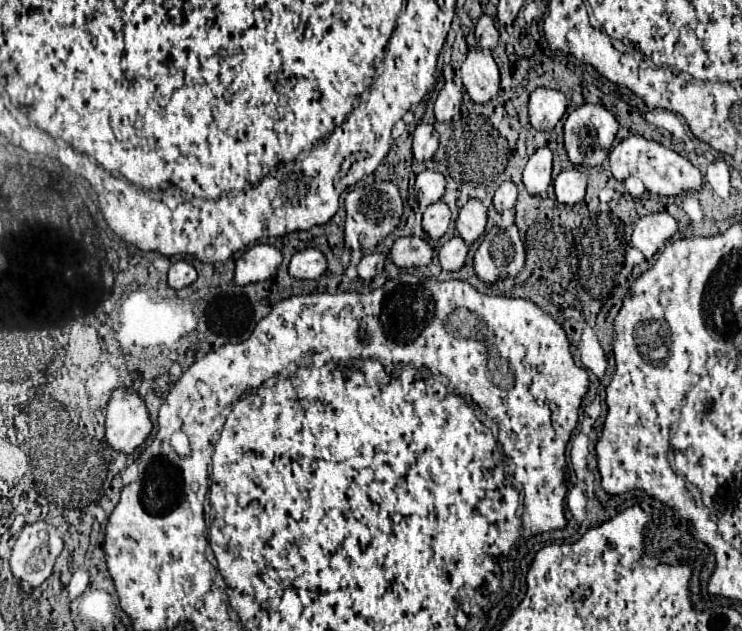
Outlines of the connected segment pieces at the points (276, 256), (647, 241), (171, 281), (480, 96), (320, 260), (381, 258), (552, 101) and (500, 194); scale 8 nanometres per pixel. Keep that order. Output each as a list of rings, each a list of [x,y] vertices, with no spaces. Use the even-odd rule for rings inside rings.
[[[256,245],[248,249],[238,261],[234,271],[236,285],[248,285],[256,281],[270,279],[282,263],[282,253],[272,245]]]
[[[660,211],[660,213],[650,213],[650,215],[644,215],[638,223],[636,223],[636,229],[632,233],[632,245],[638,247],[644,257],[650,261],[652,255],[656,251],[660,251],[664,247],[664,243],[678,231],[678,221],[666,213],[666,211]]]
[[[176,261],[168,271],[168,285],[178,291],[178,289],[192,285],[196,281],[196,277],[198,277],[198,273],[196,273],[194,265],[190,265],[188,261]]]
[[[472,49],[462,63],[462,81],[474,103],[490,101],[500,91],[500,73],[492,53]]]
[[[304,249],[290,259],[288,271],[296,279],[318,279],[320,275],[324,275],[326,267],[328,263],[320,249]]]
[[[368,253],[368,255],[364,255],[362,261],[358,263],[360,279],[372,281],[376,275],[380,275],[382,269],[384,269],[384,261],[386,261],[384,253]]]
[[[540,87],[530,95],[530,123],[540,131],[552,131],[566,113],[568,99],[558,89]]]
[[[504,181],[496,193],[494,193],[494,207],[498,213],[506,211],[506,209],[512,209],[514,203],[516,203],[516,197],[518,197],[518,189],[516,189],[516,183],[514,181]]]

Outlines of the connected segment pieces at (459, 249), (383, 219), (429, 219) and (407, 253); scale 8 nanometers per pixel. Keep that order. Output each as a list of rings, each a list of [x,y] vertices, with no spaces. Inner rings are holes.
[[[454,235],[448,243],[442,245],[438,257],[440,257],[440,265],[444,271],[458,271],[464,265],[468,253],[468,245],[462,241],[460,235]]]
[[[374,181],[370,185],[364,185],[360,189],[346,191],[344,197],[344,209],[346,209],[346,227],[344,227],[344,241],[350,249],[374,249],[390,231],[396,229],[402,217],[402,197],[400,189],[392,181]]]
[[[438,201],[438,203],[426,207],[422,227],[432,239],[440,239],[450,227],[450,217],[452,217],[452,213],[450,213],[448,205],[444,201]]]
[[[410,235],[396,239],[392,247],[392,261],[398,267],[422,267],[432,261],[432,247],[426,239]]]

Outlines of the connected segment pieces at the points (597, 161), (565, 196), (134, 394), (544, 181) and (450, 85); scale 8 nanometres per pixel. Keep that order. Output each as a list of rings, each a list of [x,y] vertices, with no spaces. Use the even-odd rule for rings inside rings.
[[[586,103],[586,105],[576,107],[564,123],[564,147],[566,147],[570,161],[574,165],[582,165],[582,167],[602,165],[602,161],[608,157],[608,151],[614,143],[616,131],[618,131],[616,117],[608,109],[604,109],[602,105]]]
[[[582,167],[564,169],[554,181],[558,201],[560,203],[580,203],[586,195],[586,183],[588,183],[588,175]]]
[[[116,389],[106,407],[106,441],[112,449],[134,453],[152,431],[144,399],[136,389]]]
[[[540,147],[528,159],[522,181],[532,195],[538,195],[538,193],[546,191],[546,187],[550,185],[550,181],[552,181],[550,173],[552,173],[552,151],[548,147]]]
[[[446,81],[440,89],[436,103],[434,103],[434,115],[436,121],[450,121],[460,112],[462,91],[456,87],[454,81]]]

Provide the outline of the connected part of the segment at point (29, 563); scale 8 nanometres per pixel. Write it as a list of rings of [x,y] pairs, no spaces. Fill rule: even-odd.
[[[46,521],[24,525],[10,557],[14,577],[26,581],[32,587],[38,587],[52,575],[54,563],[62,549],[62,533],[54,525]]]

